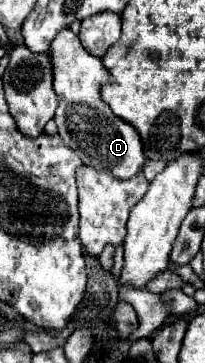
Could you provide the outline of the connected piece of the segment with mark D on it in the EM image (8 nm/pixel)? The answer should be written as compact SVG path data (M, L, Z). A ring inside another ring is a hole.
M64 28L54 38L50 50L56 76L54 88L58 94L58 108L54 120L58 124L58 134L64 144L76 150L80 160L94 170L106 170L120 180L136 176L148 158L144 154L142 140L136 128L120 120L100 96L100 88L110 82L110 72L104 68L102 60L86 52L80 38L70 28Z

